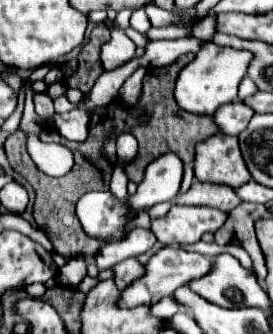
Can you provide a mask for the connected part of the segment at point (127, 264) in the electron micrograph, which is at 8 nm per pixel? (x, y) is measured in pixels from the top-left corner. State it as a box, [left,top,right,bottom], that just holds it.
[113,257,145,289]

